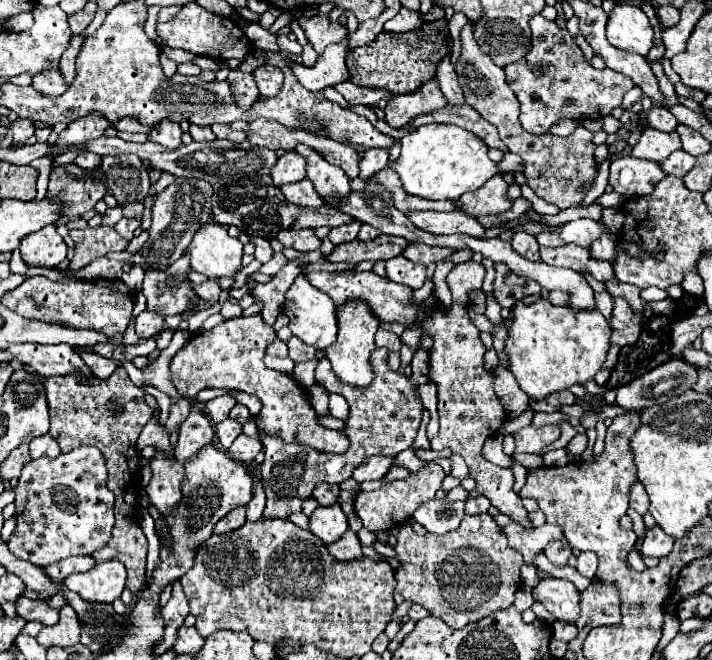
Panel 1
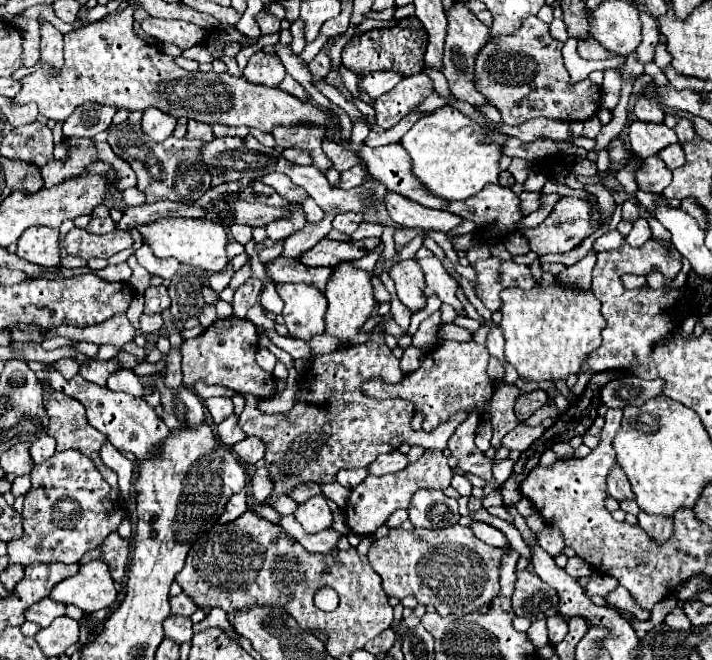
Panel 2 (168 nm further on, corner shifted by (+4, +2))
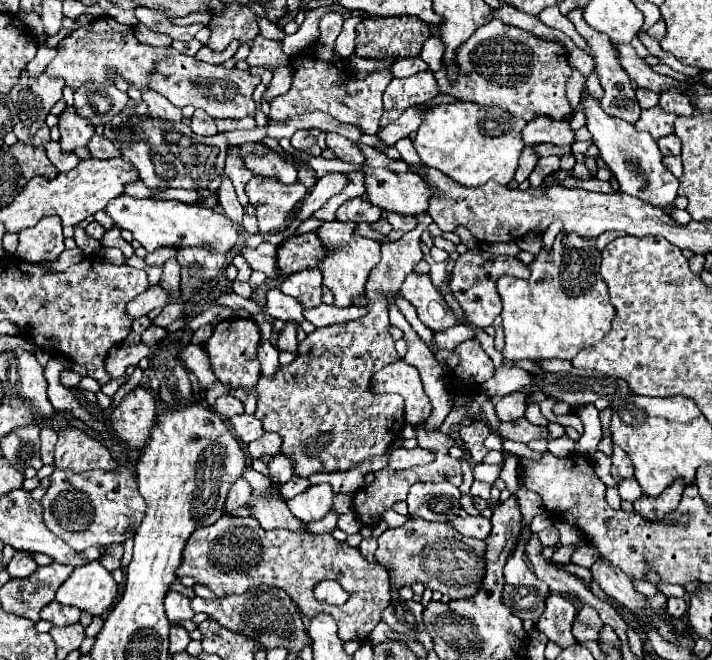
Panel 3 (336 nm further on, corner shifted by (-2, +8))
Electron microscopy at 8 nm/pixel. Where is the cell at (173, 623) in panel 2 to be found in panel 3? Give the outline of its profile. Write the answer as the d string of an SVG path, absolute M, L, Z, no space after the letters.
M168 591L166 593L164 607L166 607L166 615L172 623L180 621L180 619L192 619L194 617L194 611L190 607L190 597L186 597L178 591Z

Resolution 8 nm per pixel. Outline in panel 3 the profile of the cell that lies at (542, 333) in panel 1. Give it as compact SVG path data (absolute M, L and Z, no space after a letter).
M560 233L550 251L542 249L530 267L530 279L516 279L502 275L496 283L496 289L502 299L502 327L504 327L504 359L520 361L520 359L572 359L580 349L598 343L606 333L614 319L614 307L608 301L608 285L600 277L600 251L594 241L584 241L584 237L576 237L576 233Z

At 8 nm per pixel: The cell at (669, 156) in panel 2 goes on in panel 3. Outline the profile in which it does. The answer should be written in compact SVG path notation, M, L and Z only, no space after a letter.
M674 133L660 137L658 147L660 147L662 155L680 155L680 139Z

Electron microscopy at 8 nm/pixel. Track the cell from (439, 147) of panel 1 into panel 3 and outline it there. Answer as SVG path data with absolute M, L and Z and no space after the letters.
M448 103L430 109L420 125L414 147L424 165L440 169L460 185L480 187L486 181L508 185L518 169L518 157L524 149L522 129L526 121L512 117L500 107L482 107L476 103Z

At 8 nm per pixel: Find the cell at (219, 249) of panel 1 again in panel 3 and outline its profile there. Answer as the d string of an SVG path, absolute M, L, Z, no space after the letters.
M120 195L112 199L104 211L112 221L134 235L134 239L150 253L160 247L186 247L186 245L208 245L212 251L230 253L238 241L240 229L234 221L228 221L222 213L206 207L186 205L180 201L164 199L136 199L130 195Z

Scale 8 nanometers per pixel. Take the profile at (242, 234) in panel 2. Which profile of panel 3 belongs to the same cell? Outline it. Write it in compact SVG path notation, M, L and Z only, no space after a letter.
M222 173L222 183L218 187L218 201L220 201L220 209L226 217L230 217L234 223L242 223L242 205L236 199L236 191L234 185L230 181L230 177L226 173Z

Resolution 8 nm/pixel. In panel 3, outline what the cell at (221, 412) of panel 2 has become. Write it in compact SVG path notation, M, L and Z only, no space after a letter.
M222 395L216 399L216 411L220 415L226 415L226 417L234 417L234 415L242 415L244 413L244 405L232 397L232 395Z

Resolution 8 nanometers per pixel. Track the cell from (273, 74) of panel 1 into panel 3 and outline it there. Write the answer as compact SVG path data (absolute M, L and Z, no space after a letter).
M258 35L252 41L250 53L246 57L248 65L252 67L282 67L282 65L290 65L290 59L284 55L282 51L282 43L280 41L272 41L272 39L264 39L262 35Z

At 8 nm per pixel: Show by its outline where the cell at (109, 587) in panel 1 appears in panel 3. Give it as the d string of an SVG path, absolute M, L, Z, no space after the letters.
M92 561L92 565L88 563L84 567L76 567L56 593L58 603L88 611L92 617L108 613L116 597L118 585L110 571L104 569L98 561Z

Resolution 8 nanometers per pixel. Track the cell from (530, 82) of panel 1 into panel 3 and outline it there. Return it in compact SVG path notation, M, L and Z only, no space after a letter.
M492 19L488 25L482 25L464 45L460 45L460 49L456 49L456 67L460 69L456 81L448 81L444 63L438 71L434 71L434 77L438 81L440 93L452 95L458 101L474 101L480 105L498 105L498 107L510 111L514 117L522 117L526 121L532 121L536 117L550 117L554 121L560 121L560 119L566 119L566 115L570 113L570 103L566 99L566 81L568 81L572 69L568 67L566 49L558 43L538 39L528 31L522 31L518 27Z

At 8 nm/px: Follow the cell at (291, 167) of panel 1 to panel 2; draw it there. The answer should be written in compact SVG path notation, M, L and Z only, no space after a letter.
M298 147L284 149L284 151L282 151L282 157L288 159L290 163L294 163L294 165L310 165L310 163L312 163L310 153L306 153L304 149L298 149Z

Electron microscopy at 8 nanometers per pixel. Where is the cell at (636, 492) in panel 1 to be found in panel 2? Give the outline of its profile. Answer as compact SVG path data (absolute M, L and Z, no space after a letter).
M614 465L614 469L608 475L608 495L614 497L616 501L632 501L634 499L630 481L626 479L626 473L618 465Z

